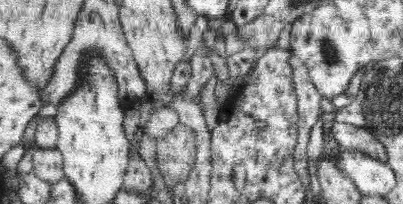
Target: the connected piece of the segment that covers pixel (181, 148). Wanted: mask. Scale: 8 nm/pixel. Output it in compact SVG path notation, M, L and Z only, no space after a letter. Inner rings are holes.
M181 122L157 140L156 160L167 186L188 178L196 156L195 131Z

